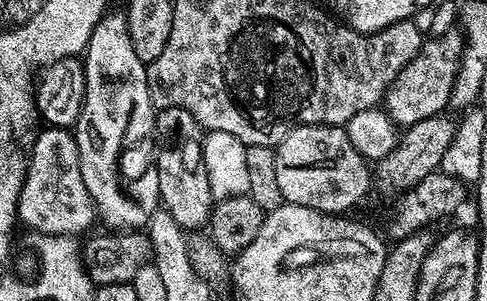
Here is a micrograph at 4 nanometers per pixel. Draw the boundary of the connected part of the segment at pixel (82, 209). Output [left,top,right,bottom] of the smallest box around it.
[17,126,98,238]

